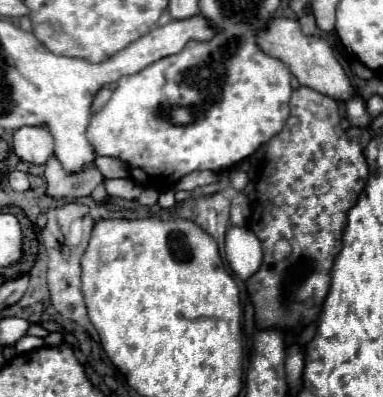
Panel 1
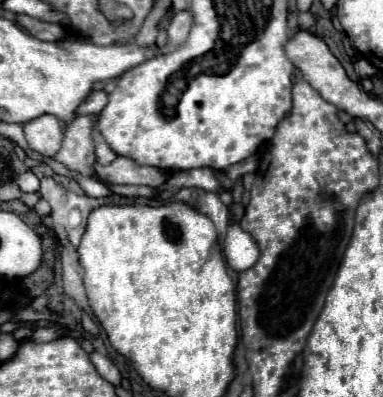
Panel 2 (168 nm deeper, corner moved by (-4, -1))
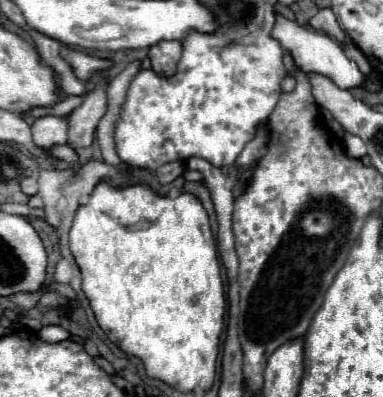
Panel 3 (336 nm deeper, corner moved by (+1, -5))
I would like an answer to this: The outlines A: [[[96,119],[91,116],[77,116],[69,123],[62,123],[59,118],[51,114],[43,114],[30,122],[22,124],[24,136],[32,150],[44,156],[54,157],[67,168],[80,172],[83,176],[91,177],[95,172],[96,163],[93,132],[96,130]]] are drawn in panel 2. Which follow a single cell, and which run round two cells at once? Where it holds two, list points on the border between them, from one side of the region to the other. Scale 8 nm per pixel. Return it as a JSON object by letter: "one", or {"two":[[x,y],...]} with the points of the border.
{"A":{"two":[[65,124],[63,126],[63,139],[54,156]]}}

